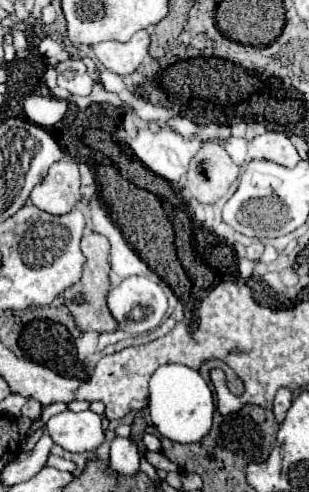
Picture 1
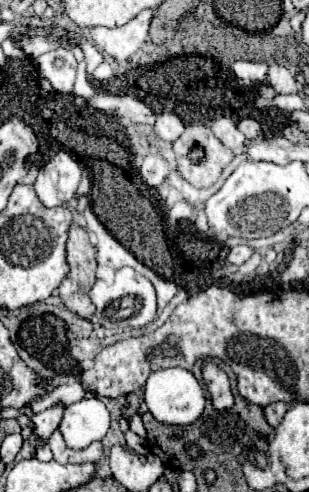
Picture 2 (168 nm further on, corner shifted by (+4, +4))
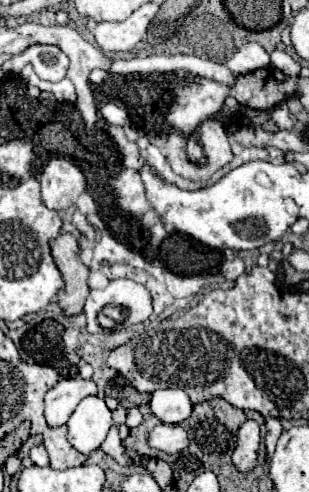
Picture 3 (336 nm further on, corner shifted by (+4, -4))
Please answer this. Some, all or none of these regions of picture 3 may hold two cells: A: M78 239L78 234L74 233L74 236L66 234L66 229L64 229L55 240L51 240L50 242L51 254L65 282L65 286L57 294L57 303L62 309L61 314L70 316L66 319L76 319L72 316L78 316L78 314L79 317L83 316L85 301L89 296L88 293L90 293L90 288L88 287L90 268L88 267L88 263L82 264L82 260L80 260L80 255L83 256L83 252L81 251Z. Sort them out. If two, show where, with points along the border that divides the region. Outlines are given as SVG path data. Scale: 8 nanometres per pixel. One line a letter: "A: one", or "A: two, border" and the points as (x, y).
A: one

